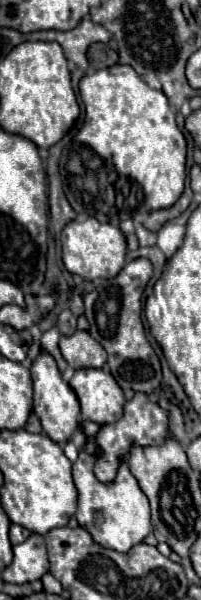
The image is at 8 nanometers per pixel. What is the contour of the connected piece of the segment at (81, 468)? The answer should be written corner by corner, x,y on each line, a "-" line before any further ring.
79,450
77,462
73,464
73,482
77,488
77,522
83,526
95,542
103,544
105,548
117,552
129,552
135,544
143,542
145,536
151,532
151,514
149,514
149,500
141,490
135,476
129,472
129,464
125,458
119,460
117,476
113,482
103,484
95,476
95,456

